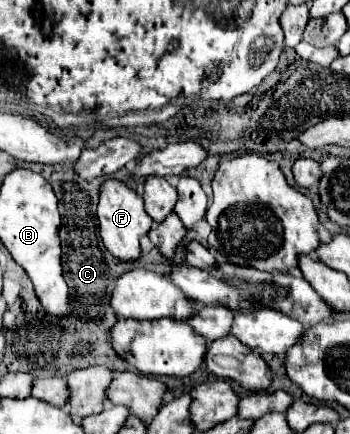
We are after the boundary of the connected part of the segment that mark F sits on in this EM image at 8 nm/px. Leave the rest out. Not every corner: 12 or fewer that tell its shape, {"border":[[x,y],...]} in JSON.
{"border":[[107,180],[97,206],[105,248],[123,262],[141,256],[153,220],[143,198]]}

